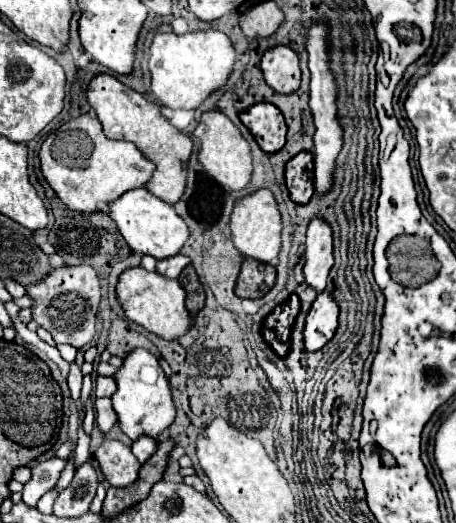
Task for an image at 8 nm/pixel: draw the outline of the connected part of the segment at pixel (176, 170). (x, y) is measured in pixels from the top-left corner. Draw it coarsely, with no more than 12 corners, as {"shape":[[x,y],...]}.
{"shape":[[96,74],[86,98],[108,138],[156,166],[146,188],[168,204],[186,186],[192,140],[146,96]]}

